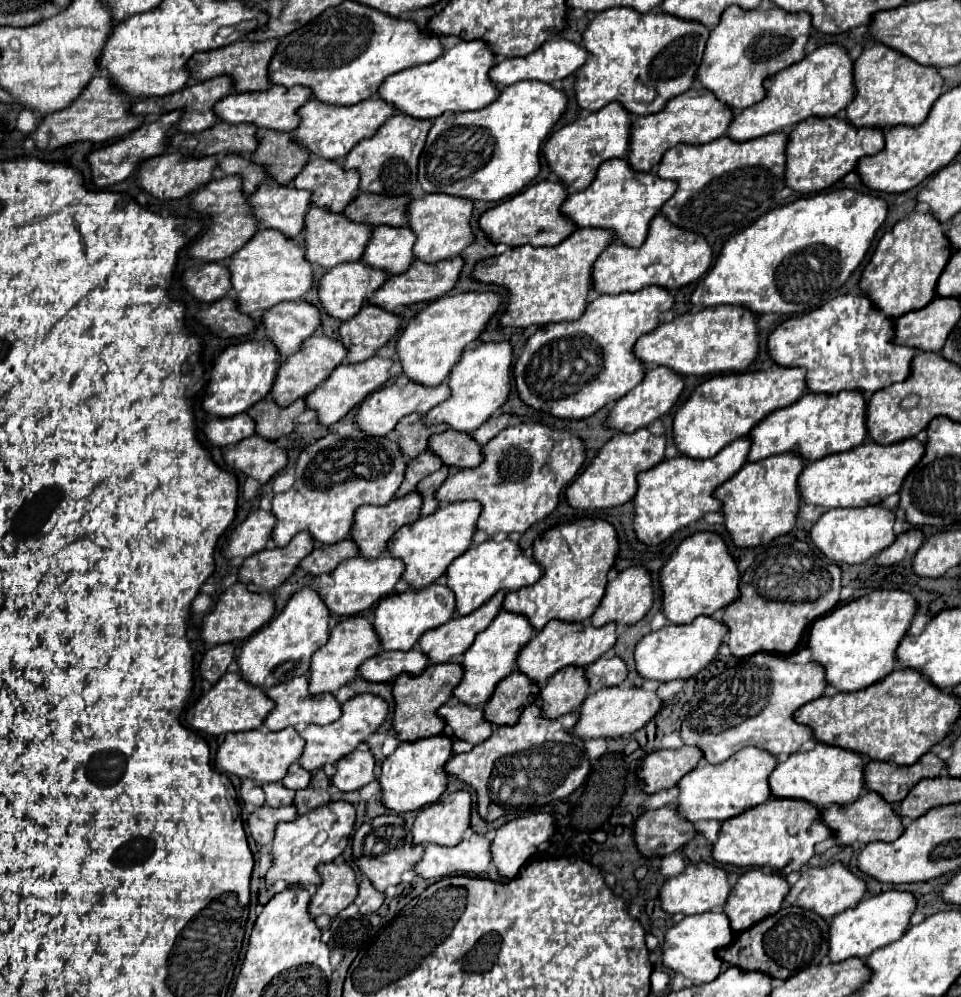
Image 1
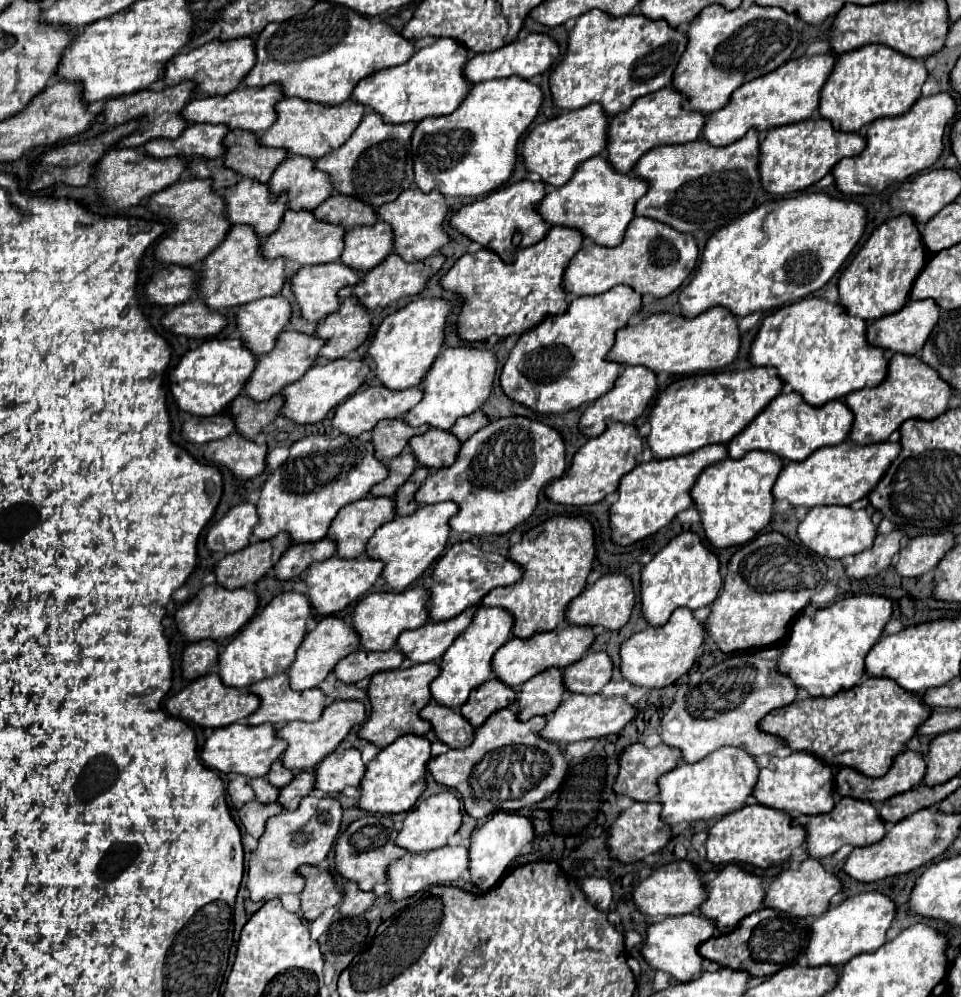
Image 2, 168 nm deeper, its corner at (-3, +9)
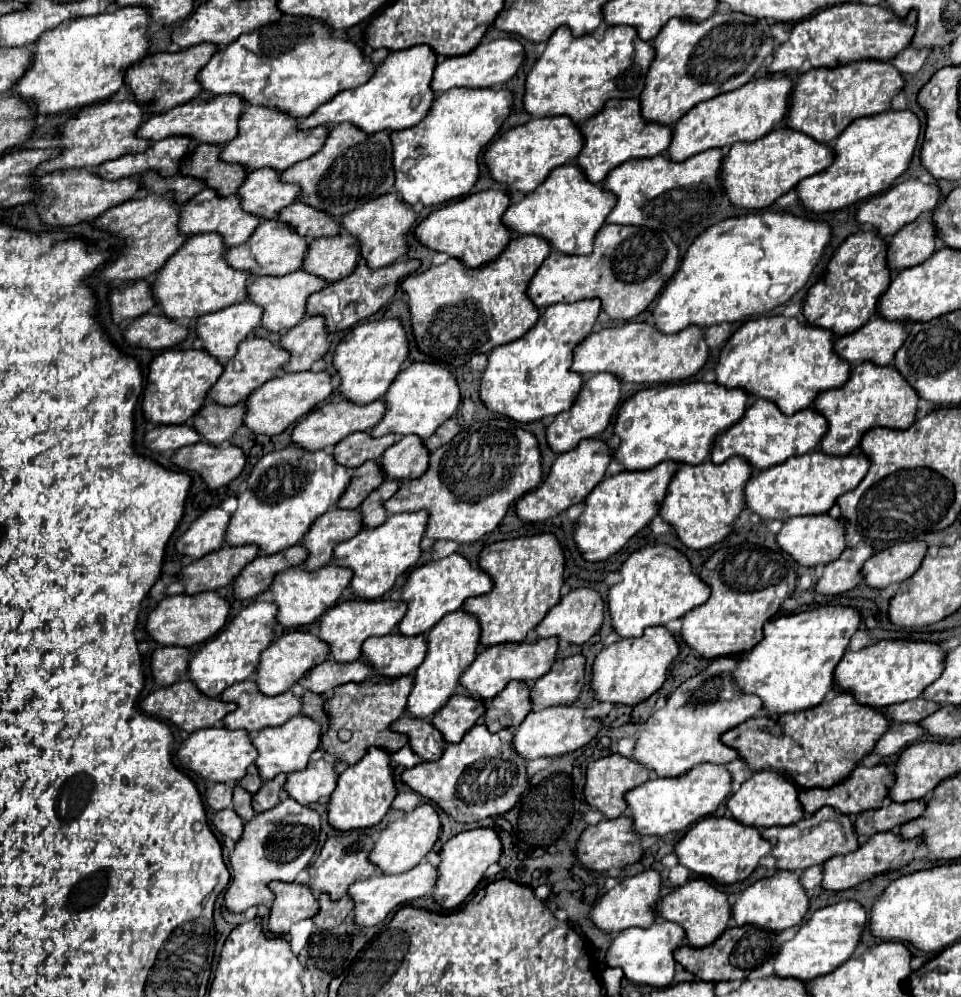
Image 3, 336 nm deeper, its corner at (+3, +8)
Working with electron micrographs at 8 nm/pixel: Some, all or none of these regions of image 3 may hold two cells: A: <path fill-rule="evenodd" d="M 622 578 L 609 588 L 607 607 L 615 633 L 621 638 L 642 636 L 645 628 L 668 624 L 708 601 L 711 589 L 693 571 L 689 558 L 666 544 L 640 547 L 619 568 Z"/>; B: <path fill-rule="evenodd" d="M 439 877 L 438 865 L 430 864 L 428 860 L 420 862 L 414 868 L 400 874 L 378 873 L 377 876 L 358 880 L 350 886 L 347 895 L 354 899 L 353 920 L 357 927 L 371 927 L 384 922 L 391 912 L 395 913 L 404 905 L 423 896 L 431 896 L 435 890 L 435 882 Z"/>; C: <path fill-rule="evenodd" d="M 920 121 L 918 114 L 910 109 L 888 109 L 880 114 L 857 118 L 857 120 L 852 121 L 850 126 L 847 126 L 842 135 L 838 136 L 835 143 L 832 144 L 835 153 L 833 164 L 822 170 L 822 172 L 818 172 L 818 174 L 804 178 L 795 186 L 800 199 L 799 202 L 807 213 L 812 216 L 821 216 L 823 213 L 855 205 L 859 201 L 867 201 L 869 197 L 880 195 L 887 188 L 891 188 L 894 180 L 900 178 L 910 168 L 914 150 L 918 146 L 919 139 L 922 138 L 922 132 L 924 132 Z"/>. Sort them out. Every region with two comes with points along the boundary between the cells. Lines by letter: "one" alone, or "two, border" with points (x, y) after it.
A: one
B: one
C: one

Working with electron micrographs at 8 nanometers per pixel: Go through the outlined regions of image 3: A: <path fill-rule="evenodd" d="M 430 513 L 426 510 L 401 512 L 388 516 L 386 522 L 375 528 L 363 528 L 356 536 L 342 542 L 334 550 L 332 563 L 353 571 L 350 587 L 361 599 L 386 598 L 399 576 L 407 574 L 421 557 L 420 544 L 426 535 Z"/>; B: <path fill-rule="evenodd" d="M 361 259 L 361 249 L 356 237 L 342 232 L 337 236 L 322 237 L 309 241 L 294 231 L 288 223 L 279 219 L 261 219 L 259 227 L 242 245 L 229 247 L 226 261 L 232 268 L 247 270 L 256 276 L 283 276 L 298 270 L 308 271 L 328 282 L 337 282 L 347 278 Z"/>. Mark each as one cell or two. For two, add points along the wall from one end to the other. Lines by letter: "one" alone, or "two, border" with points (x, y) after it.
A: one
B: two, border (311, 241), (305, 253), (301, 269)

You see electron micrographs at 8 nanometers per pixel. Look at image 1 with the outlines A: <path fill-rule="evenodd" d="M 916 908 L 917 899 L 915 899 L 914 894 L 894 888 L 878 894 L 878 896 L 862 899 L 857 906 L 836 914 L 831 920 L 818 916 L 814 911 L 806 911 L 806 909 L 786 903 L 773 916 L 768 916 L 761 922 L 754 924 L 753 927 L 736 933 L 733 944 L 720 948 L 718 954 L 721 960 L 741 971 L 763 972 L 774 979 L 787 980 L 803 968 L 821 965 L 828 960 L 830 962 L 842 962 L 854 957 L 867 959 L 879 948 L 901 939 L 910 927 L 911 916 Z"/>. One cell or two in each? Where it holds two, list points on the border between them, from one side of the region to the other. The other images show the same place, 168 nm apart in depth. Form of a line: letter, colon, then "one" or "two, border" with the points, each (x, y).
A: two, border (829, 920), (826, 928), (827, 955), (829, 959)

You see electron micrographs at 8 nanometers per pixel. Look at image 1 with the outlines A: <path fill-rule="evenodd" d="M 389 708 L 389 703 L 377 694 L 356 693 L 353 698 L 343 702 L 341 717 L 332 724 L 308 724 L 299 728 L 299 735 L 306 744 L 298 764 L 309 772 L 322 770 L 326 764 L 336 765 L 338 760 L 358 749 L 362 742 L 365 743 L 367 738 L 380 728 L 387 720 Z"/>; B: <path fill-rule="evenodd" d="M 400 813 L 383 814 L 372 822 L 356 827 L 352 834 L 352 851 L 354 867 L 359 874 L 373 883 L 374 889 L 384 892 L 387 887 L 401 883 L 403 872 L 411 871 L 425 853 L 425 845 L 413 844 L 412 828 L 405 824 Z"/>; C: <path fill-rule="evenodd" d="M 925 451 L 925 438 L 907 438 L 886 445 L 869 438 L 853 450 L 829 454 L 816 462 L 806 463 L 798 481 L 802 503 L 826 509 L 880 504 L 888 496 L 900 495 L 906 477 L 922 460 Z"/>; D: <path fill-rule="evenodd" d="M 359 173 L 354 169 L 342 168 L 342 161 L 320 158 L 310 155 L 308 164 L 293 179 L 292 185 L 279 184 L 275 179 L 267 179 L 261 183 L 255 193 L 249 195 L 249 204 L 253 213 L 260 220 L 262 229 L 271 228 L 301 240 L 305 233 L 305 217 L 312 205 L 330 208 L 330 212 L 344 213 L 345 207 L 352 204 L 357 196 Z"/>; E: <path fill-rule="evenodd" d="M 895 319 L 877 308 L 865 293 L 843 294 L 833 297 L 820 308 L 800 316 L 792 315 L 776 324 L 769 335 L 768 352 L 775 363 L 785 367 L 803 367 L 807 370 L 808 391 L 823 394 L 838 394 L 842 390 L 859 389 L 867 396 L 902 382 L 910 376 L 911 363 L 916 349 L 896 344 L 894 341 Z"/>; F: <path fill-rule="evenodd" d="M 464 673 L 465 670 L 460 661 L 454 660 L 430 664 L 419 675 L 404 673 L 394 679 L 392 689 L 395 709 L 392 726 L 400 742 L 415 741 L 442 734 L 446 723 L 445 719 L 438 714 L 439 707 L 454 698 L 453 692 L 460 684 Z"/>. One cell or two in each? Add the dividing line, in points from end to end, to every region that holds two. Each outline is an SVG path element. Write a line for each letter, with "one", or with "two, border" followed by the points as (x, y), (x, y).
A: one
B: one
C: one
D: two, border (292, 185), (307, 190), (310, 193), (309, 198), (312, 204)
E: one
F: one

